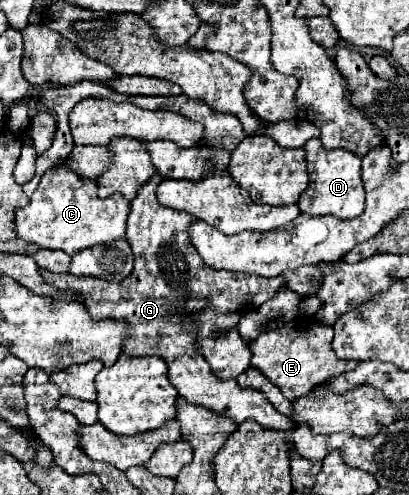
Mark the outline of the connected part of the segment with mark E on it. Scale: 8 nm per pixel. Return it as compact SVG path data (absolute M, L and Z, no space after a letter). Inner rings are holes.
M292 320L272 332L262 332L256 340L250 342L252 360L250 366L260 370L274 386L280 388L280 392L292 402L300 396L308 394L310 388L326 382L332 376L344 374L348 370L354 370L358 362L354 360L340 360L332 350L332 326L326 324L314 324L308 320Z

